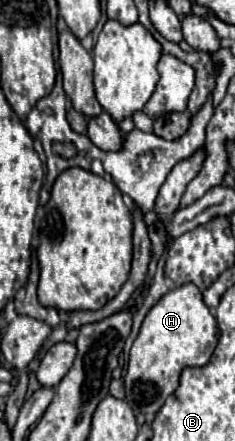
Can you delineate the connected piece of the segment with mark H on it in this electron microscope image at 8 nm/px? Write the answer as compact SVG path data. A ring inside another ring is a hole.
M192 283L168 291L146 315L140 333L130 349L128 371L124 375L126 401L136 413L152 417L164 401L176 391L180 375L186 367L204 367L212 353L216 339L216 319L202 301L202 293Z

